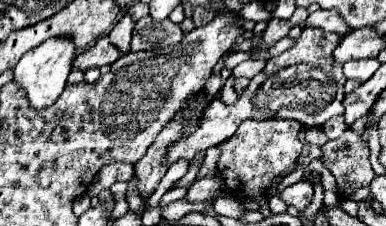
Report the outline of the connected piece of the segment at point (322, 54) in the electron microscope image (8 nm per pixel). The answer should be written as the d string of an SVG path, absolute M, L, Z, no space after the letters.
M305 26L299 40L279 56L267 60L265 68L251 78L249 86L237 98L235 104L223 104L219 98L211 102L207 108L207 118L203 118L203 126L185 138L179 144L173 144L167 152L167 162L173 164L179 158L193 160L199 150L207 150L211 146L219 146L227 138L231 138L243 120L299 120L305 126L323 126L329 118L343 114L343 98L345 98L345 74L341 66L333 60L333 50L339 46L341 38L333 32L323 32L321 28Z

